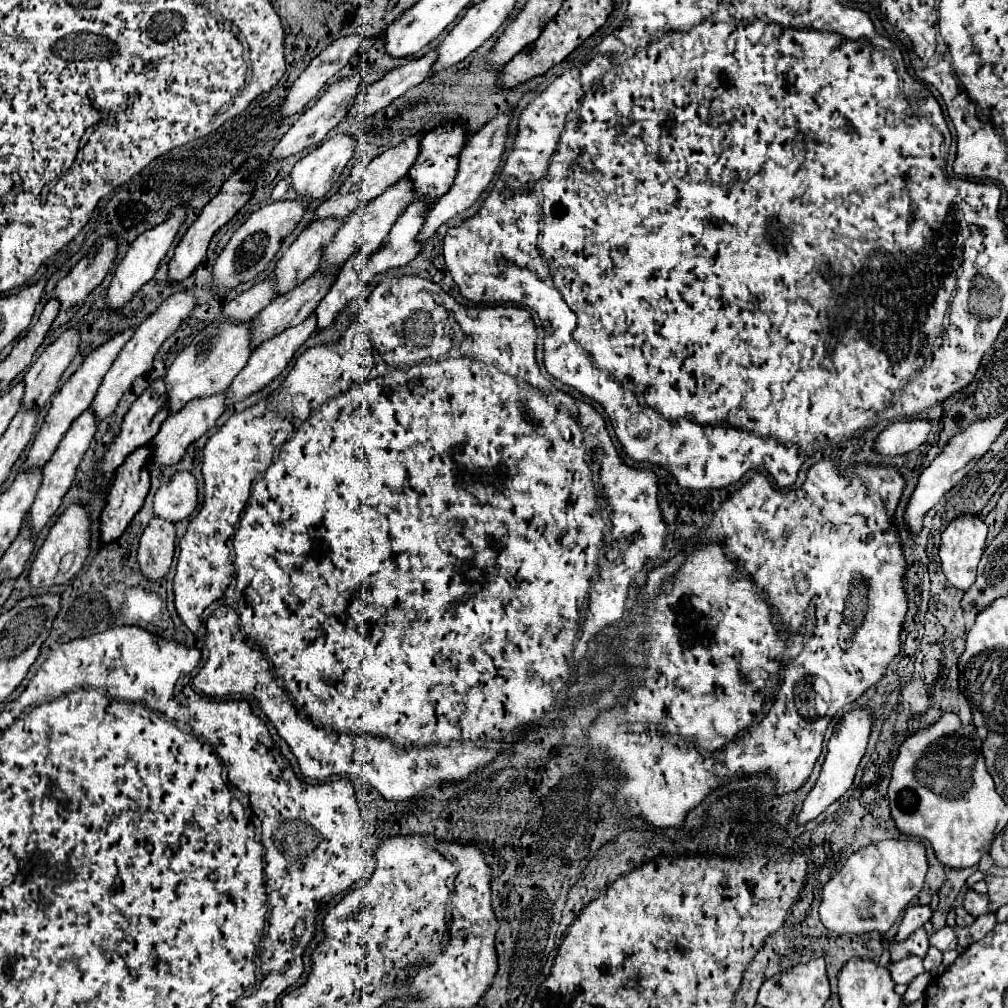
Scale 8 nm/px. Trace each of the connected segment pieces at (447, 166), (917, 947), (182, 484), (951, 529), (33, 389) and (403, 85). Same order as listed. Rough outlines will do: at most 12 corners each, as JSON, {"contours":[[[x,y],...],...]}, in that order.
{"contours":[[[461,122],[439,126],[421,140],[409,178],[429,204],[459,170],[467,140]],[[925,928],[915,930],[905,942],[893,944],[891,958],[923,958],[929,950]],[[179,470],[155,494],[155,516],[197,508],[197,478]],[[969,514],[941,534],[941,570],[967,592],[977,576],[987,526]],[[73,326],[25,374],[23,406],[45,406],[79,352]],[[435,48],[363,86],[349,116],[369,118],[431,76]]]}

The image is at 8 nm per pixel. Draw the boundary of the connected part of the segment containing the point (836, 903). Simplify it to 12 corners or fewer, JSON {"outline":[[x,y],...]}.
{"outline":[[883,840],[823,886],[837,934],[885,934],[919,894],[925,844]]}

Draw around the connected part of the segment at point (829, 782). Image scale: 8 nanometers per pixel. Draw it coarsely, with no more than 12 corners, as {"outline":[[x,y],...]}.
{"outline":[[849,710],[827,744],[799,824],[815,820],[851,788],[873,712]]}

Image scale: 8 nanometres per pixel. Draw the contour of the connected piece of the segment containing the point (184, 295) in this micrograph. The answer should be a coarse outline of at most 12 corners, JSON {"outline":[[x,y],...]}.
{"outline":[[185,288],[135,330],[91,404],[99,420],[151,368],[163,342],[191,316]]}

